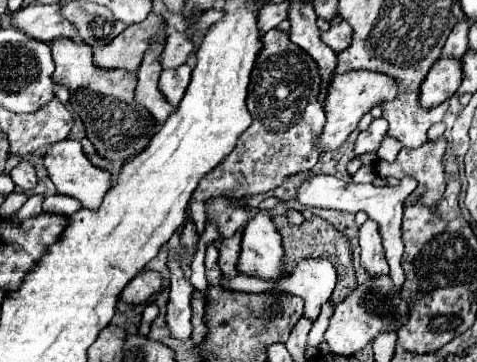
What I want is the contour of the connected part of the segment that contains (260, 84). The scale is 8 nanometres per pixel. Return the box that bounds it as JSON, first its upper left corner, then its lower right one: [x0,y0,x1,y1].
[195,31,325,201]

